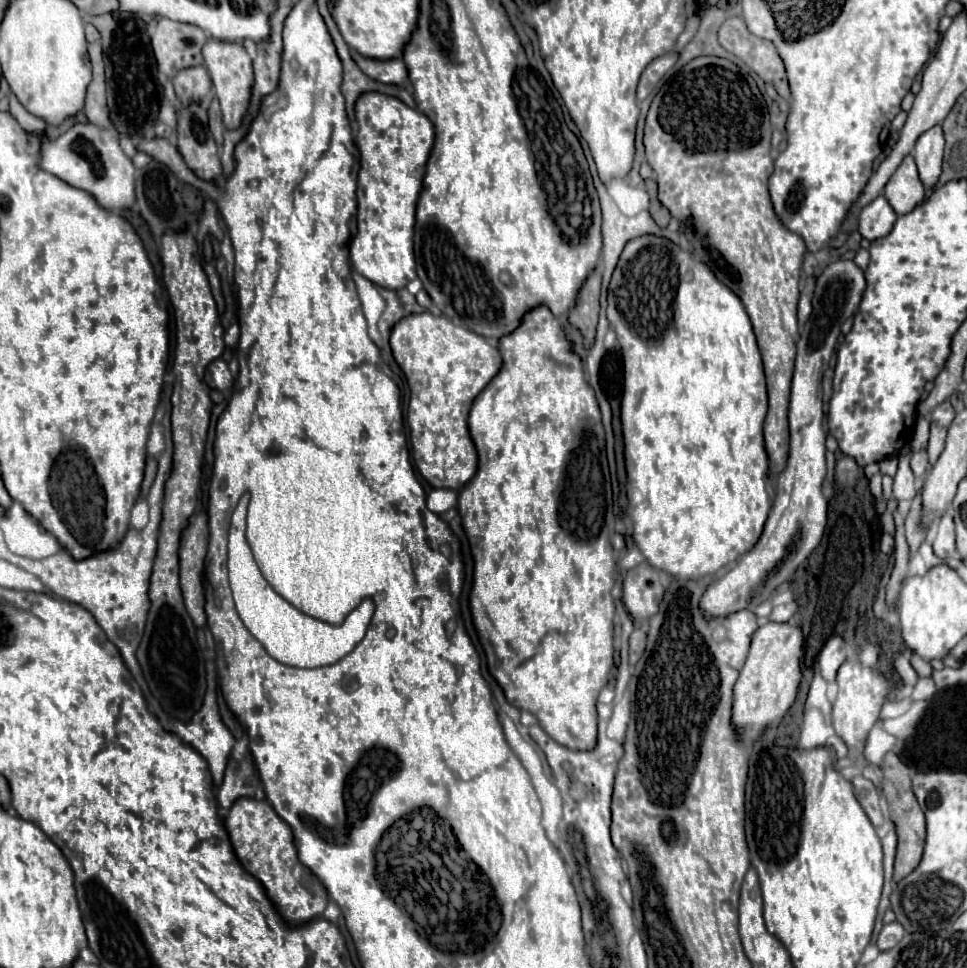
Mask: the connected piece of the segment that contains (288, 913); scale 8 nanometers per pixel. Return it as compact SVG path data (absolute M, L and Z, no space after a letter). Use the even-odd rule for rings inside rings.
M253 797L237 799L237 803L233 803L233 807L229 809L225 827L235 847L237 859L255 879L259 879L265 885L269 899L277 905L279 913L285 917L287 923L299 925L313 917L319 917L325 911L329 903L325 887L311 873L311 869L307 869L299 861L291 827L275 813L267 799L261 801Z

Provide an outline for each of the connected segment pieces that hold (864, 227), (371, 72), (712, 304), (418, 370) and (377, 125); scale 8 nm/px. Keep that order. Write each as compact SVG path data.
M879 195L877 199L867 203L859 211L859 215L857 215L857 231L865 239L875 241L875 239L885 237L891 231L895 219L897 219L897 213L889 205L889 201L883 195Z
M351 51L351 57L357 63L357 67L371 79L383 81L383 83L393 83L393 85L407 85L407 69L405 69L405 63L401 57L381 61L381 59L363 57L355 51Z
M641 235L631 239L621 253L621 259L613 271L609 293L607 293L607 319L615 329L621 355L623 355L623 399L621 399L621 425L625 439L625 464L627 472L626 493L628 508L626 516L633 519L633 539L645 559L673 577L679 579L701 579L715 575L727 567L733 559L747 553L761 537L765 519L769 515L771 501L775 499L773 481L769 475L769 459L763 443L763 421L767 415L767 389L761 355L755 343L753 327L741 299L729 291L715 275L697 261L691 253L683 251L679 245L659 235Z
M429 311L407 315L405 319L399 319L393 325L391 331L391 351L405 373L411 397L409 397L409 411L407 411L407 423L411 431L411 447L413 447L413 461L419 469L419 473L427 479L431 487L447 487L447 489L463 489L467 481L473 479L477 471L477 451L467 431L467 415L471 409L473 399L485 389L485 385L497 375L501 369L501 355L495 345L491 345L485 337L453 325L443 315L431 315Z
M375 91L359 95L359 99L355 101L355 117L359 125L355 145L361 155L361 169L357 177L357 235L349 243L349 259L353 269L367 277L371 283L385 289L401 289L417 277L413 257L415 205L421 193L425 163L435 141L435 131L431 121L423 113L407 107L397 97L381 95Z

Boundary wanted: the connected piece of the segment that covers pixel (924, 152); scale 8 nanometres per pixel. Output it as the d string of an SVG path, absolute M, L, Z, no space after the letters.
M935 125L929 131L921 133L915 149L913 149L913 157L917 161L919 167L919 175L921 181L925 183L927 189L931 189L933 185L937 185L939 175L941 175L941 159L943 159L943 127Z

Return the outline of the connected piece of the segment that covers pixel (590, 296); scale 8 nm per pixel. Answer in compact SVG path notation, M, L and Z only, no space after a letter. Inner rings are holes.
M599 267L589 273L581 291L577 295L575 307L569 311L569 321L581 329L585 337L585 347L591 347L595 341L597 313L599 313L599 289L601 289L601 271Z

